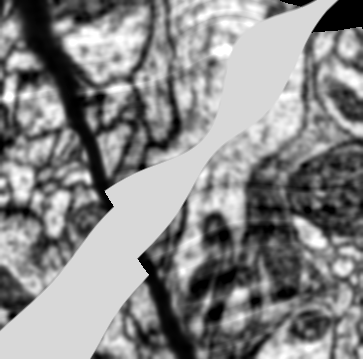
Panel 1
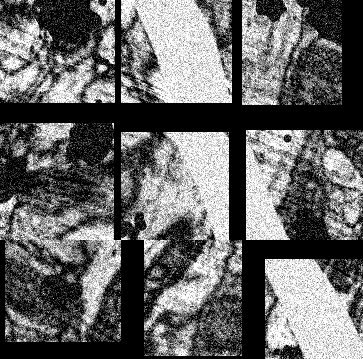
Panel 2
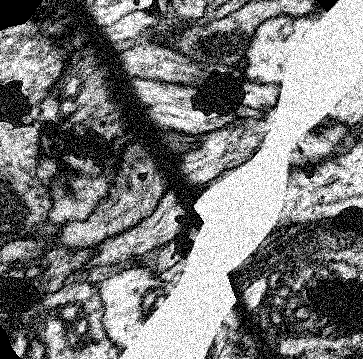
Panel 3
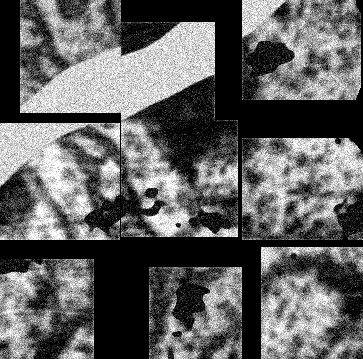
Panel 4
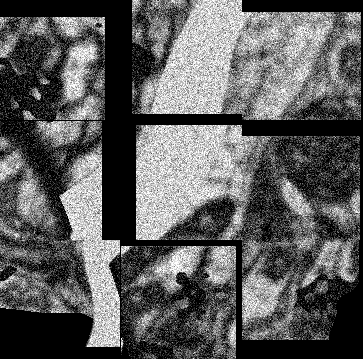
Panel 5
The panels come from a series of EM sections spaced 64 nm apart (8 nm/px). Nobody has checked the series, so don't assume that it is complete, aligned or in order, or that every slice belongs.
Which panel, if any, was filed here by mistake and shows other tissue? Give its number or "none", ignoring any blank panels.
4

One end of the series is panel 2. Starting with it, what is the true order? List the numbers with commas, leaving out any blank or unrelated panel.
2, 5, 1, 3

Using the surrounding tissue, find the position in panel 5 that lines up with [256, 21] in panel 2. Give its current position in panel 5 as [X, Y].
[247, 67]

